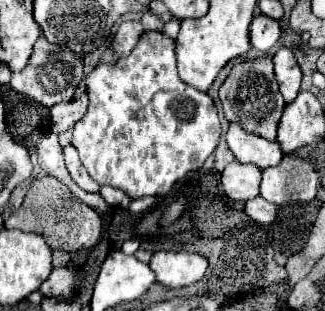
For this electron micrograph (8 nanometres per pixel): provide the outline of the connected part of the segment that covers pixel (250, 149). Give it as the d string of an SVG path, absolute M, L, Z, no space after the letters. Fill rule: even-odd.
M239 124L229 126L227 146L239 162L255 164L261 170L277 166L283 158L283 152L277 142L269 142L257 134L247 134Z

